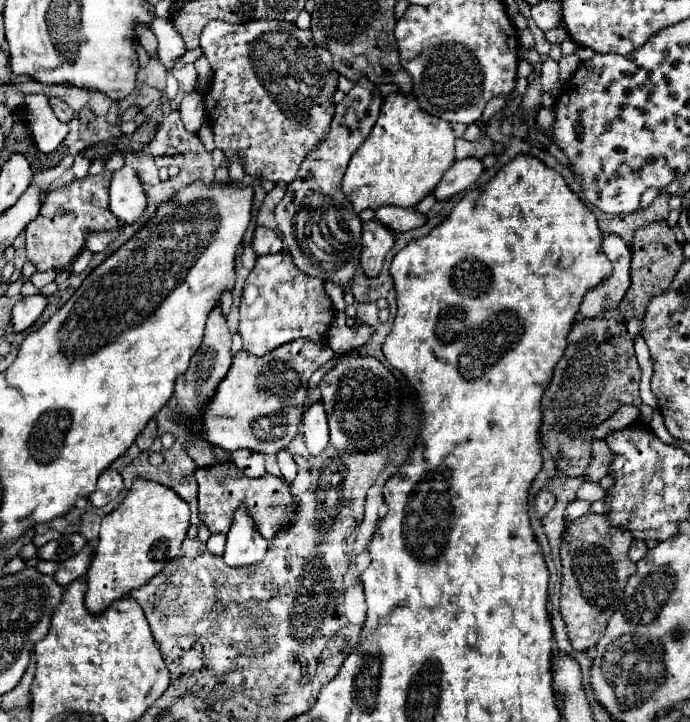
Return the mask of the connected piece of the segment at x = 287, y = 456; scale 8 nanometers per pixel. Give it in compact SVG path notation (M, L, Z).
M279 451L279 453L277 453L277 461L279 461L281 477L283 477L287 483L293 483L295 475L297 475L297 465L295 465L291 453L287 453L287 451Z

